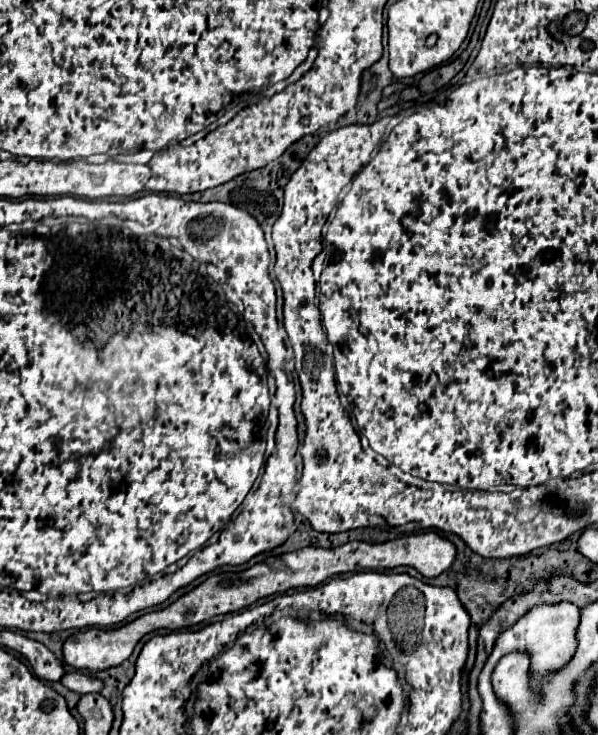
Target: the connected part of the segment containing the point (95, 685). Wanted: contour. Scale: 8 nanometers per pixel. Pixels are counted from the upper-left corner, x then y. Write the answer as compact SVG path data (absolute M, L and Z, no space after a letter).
M71 672L67 676L63 676L61 684L73 692L79 694L89 694L89 692L101 692L103 690L103 682L91 674L81 674L81 672Z

